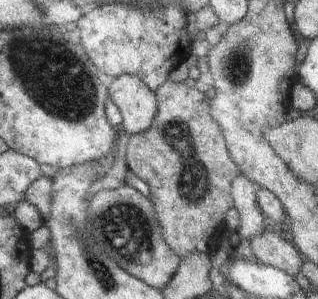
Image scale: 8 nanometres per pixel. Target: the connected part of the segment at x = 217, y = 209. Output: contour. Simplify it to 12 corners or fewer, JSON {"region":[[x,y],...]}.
{"region":[[168,81],[132,134],[166,243],[185,260],[227,227],[230,157],[205,92]]}

